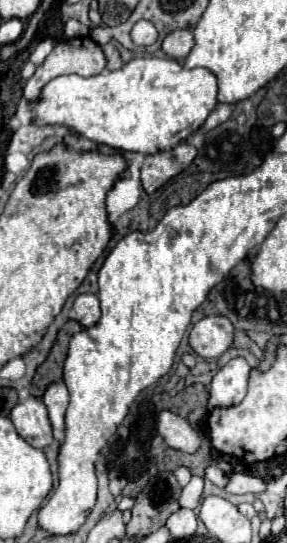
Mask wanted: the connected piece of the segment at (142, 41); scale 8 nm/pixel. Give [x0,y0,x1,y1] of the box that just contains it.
[131,21,157,45]

